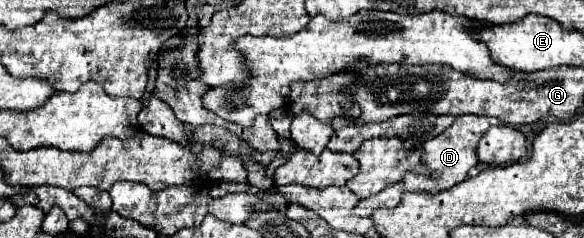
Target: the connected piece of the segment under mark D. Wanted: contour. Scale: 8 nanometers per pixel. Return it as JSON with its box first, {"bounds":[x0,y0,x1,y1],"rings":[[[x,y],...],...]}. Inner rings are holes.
{"bounds":[352,114,500,218],"rings":[[[474,114],[458,116],[456,122],[454,122],[446,132],[442,132],[440,136],[424,142],[424,156],[422,156],[422,160],[426,162],[428,170],[432,172],[430,176],[406,174],[406,176],[402,178],[402,182],[398,182],[398,184],[382,190],[380,194],[374,194],[374,196],[370,196],[370,198],[366,198],[366,200],[360,200],[360,202],[354,206],[352,214],[364,218],[364,216],[370,216],[370,214],[372,214],[374,210],[378,210],[378,208],[394,208],[394,206],[400,202],[400,198],[402,198],[404,192],[440,192],[440,190],[448,190],[448,188],[452,188],[454,184],[466,180],[468,170],[478,164],[476,146],[478,146],[478,142],[480,142],[480,138],[486,134],[486,130],[492,128],[492,126],[500,126],[500,120],[498,120],[498,118],[490,118],[490,116],[474,116]]]}

